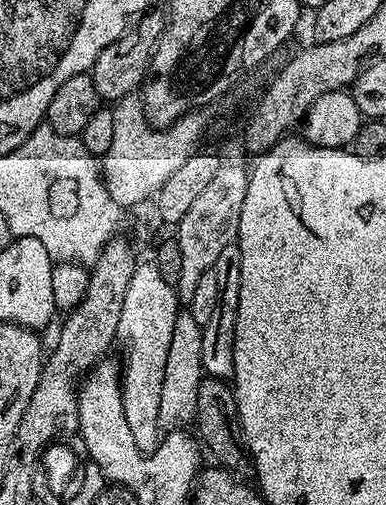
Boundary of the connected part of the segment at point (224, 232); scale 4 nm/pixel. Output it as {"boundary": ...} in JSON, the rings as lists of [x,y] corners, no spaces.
{"boundary":[[[224,163],[208,187],[192,202],[192,207],[176,226],[176,240],[180,247],[180,279],[176,290],[183,302],[189,303],[200,275],[211,272],[216,258],[224,247],[235,244],[240,227],[240,207],[244,207],[244,195],[248,191],[248,173],[238,165]]]}

